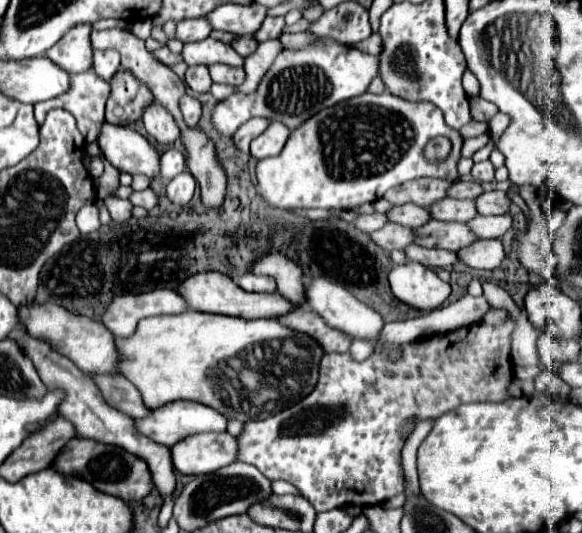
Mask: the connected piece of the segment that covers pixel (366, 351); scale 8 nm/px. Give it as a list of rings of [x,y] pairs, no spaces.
[[[354,340],[352,346],[350,346],[350,354],[354,360],[366,360],[370,356],[370,352],[374,350],[374,342],[368,342],[368,340]]]

